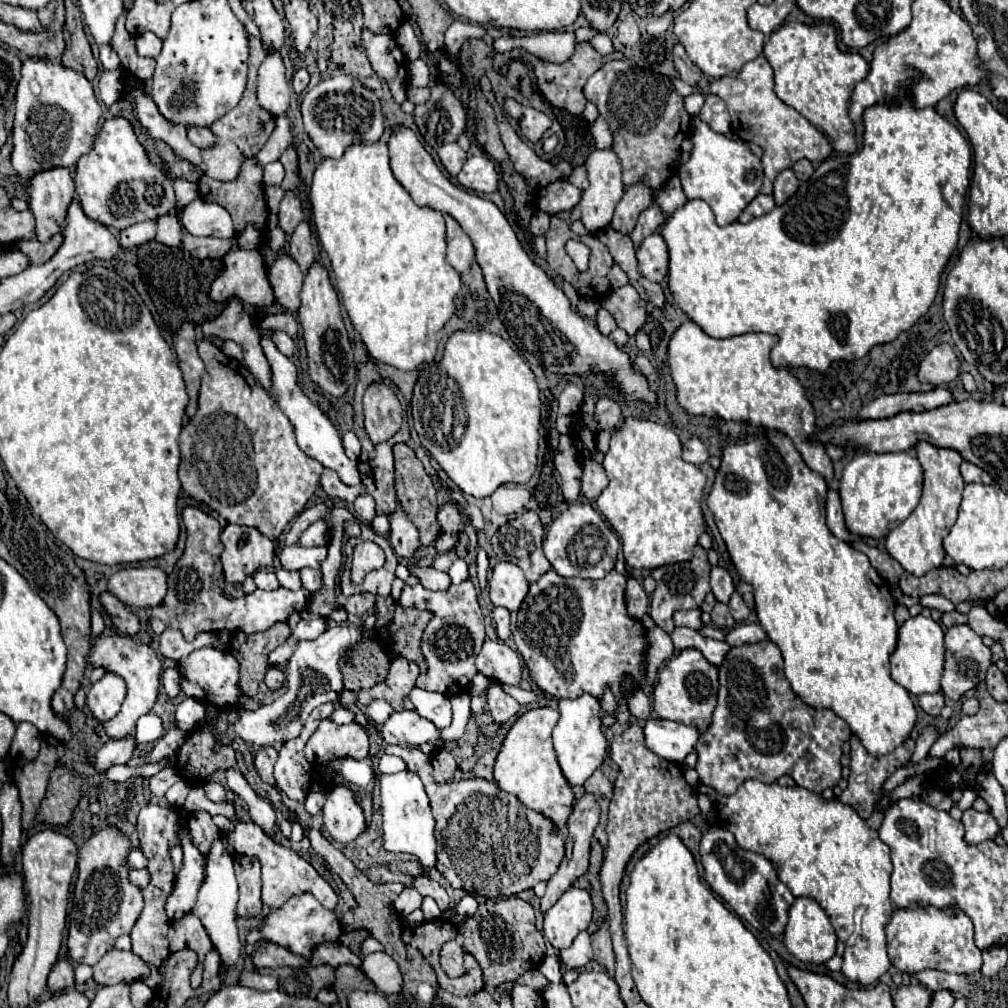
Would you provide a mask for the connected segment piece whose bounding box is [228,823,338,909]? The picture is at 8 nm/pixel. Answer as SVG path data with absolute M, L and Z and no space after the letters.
M236 823L236 829L234 829L234 833L230 833L228 841L232 843L236 853L256 855L260 859L261 898L270 909L278 909L292 895L298 895L298 893L312 893L326 909L334 909L336 907L338 899L336 899L334 889L328 885L328 881L306 859L300 859L298 853L294 853L292 849L288 849L284 845L274 843L268 835L262 835L262 829L258 829L256 823Z

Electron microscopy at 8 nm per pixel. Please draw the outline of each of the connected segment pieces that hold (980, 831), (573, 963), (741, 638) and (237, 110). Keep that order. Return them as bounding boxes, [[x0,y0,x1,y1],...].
[[962,809,1000,845],[560,931,594,969],[726,622,766,647],[200,37,274,181]]

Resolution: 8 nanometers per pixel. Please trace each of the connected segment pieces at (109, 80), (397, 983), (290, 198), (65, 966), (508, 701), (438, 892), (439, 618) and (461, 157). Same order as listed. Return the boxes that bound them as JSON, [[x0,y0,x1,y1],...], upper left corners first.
[[100,71,122,107],[362,951,404,995],[278,191,304,233],[48,959,74,993],[486,679,520,723],[412,875,450,911],[398,581,486,695],[438,143,466,175]]

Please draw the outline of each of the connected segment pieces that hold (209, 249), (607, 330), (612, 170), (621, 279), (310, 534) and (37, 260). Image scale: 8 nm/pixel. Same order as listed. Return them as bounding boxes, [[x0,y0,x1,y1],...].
[[182,231,236,259],[596,309,618,335],[580,149,622,233],[608,263,628,289],[298,521,328,547],[18,233,64,265]]

